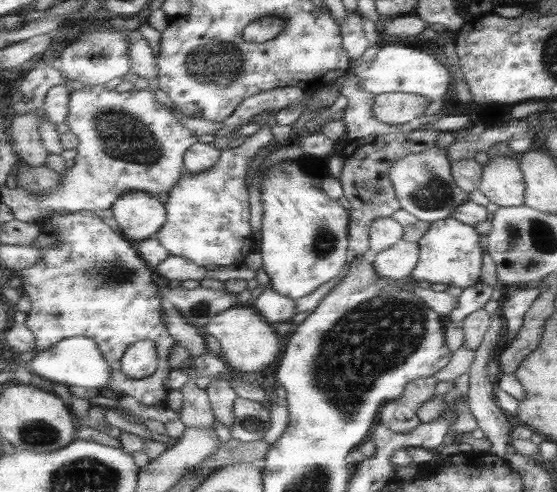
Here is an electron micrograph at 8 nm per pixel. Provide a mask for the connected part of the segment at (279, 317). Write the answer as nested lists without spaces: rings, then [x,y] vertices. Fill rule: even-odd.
[[[260,267],[256,271],[255,277],[258,284],[265,285],[264,290],[252,305],[256,313],[273,326],[277,326],[281,322],[291,321],[296,314],[296,302],[274,292],[268,286],[270,278],[264,268]]]

